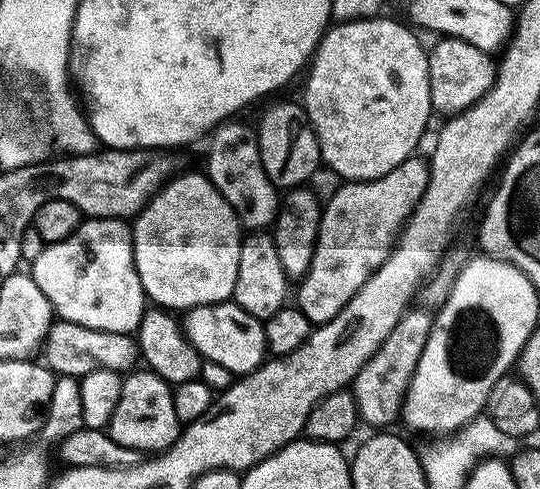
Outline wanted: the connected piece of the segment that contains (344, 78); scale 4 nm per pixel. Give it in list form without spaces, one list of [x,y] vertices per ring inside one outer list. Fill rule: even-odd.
[[[383,17],[356,18],[330,25],[307,66],[309,79],[305,82],[303,109],[317,133],[322,163],[326,167],[329,165],[341,180],[366,182],[368,178],[391,172],[391,168],[414,157],[416,150],[413,149],[420,144],[433,110],[426,47],[421,47],[420,40],[404,21]]]

